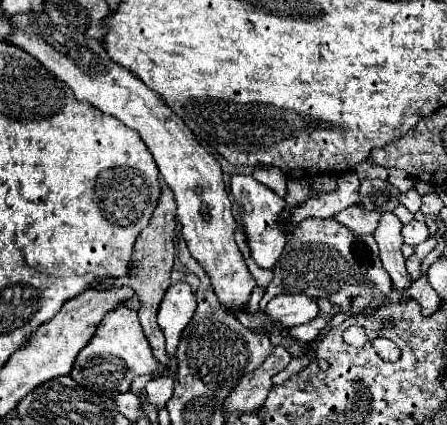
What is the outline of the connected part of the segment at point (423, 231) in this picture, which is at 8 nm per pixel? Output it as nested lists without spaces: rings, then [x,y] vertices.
[[[417,220],[405,224],[401,234],[403,234],[405,244],[409,244],[409,246],[413,246],[413,248],[415,248],[417,244],[421,244],[421,242],[425,242],[425,240],[429,238],[429,230],[427,230],[425,222],[417,222]]]

